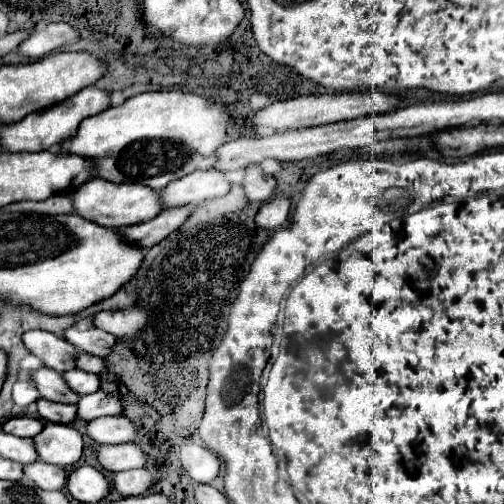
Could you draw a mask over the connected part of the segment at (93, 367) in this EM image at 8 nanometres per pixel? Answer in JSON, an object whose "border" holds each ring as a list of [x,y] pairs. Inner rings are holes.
{"border":[[[77,353],[75,365],[79,365],[79,369],[83,369],[87,373],[101,373],[103,371],[103,359],[95,357],[95,355],[87,355],[87,353]]]}

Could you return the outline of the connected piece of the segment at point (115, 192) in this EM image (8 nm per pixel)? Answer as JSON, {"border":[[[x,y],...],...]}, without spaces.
{"border":[[[93,177],[93,179],[89,179],[89,183],[79,185],[79,189],[73,189],[69,193],[69,197],[73,201],[77,215],[81,215],[83,219],[89,219],[97,225],[111,227],[111,229],[121,229],[127,225],[143,223],[143,221],[155,217],[163,209],[159,193],[153,191],[151,187],[143,187],[139,183],[115,185],[115,183],[107,183],[105,179],[99,179],[99,177]]]}

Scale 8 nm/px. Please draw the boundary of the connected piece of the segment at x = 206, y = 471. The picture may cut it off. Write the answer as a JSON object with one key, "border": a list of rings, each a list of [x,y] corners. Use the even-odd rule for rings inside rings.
{"border":[[[195,443],[181,445],[179,457],[181,457],[181,465],[185,473],[197,483],[211,483],[217,477],[219,467],[221,467],[215,453]]]}

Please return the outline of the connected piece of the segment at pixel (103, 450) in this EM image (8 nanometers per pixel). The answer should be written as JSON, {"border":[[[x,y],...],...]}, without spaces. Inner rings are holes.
{"border":[[[119,443],[119,445],[101,445],[97,459],[101,467],[113,467],[107,471],[125,471],[137,469],[145,465],[145,453],[135,443]]]}

